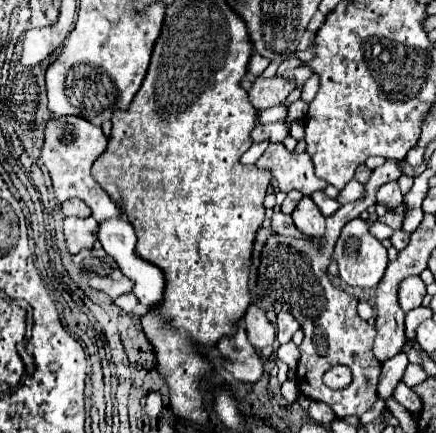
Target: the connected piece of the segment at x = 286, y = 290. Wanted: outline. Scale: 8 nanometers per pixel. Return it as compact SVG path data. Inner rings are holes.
M389 159L381 167L377 167L371 175L371 179L365 185L365 193L359 201L343 205L333 215L327 217L327 231L323 237L315 239L295 239L287 235L273 233L263 251L261 251L261 265L257 271L257 287L255 295L261 301L263 309L289 311L305 331L305 343L299 345L301 359L297 365L297 387L299 391L315 401L327 403L337 417L349 417L349 415L363 415L371 403L377 397L377 377L381 363L375 359L372 347L375 339L375 327L371 327L367 321L363 321L357 315L357 299L353 295L347 295L345 291L339 291L327 273L327 265L333 255L335 241L339 239L341 229L345 223L357 219L363 211L367 211L371 205L375 205L375 195L381 185L389 181L397 181L401 171L399 159ZM333 365L347 365L353 373L353 381L349 387L341 391L333 391L323 385L323 373L331 369Z

